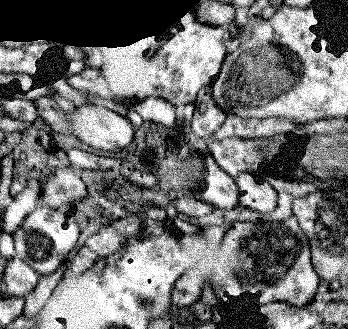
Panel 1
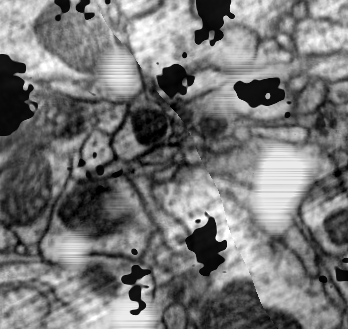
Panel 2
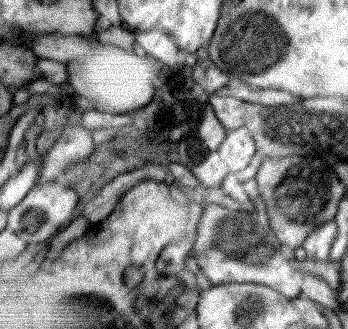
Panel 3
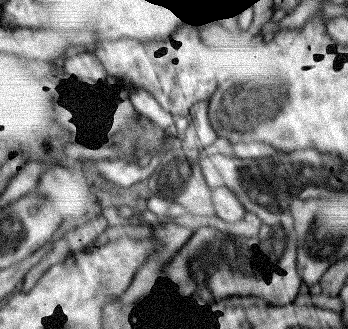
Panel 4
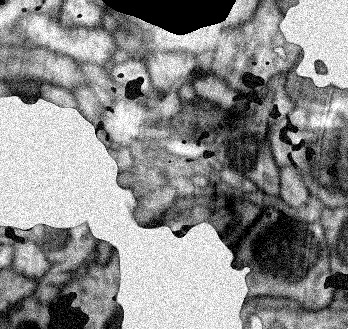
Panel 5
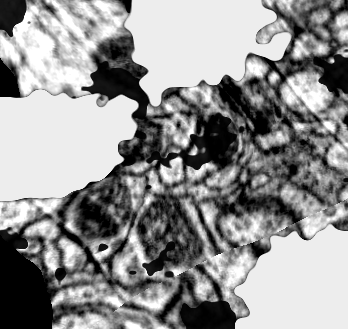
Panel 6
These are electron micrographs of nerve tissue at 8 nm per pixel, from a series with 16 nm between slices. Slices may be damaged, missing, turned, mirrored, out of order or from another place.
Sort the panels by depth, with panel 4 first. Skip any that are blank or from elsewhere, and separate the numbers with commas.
4, 5, 6, 1, 2, 3

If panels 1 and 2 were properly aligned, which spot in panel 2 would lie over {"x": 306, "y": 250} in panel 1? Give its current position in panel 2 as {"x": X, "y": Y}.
{"x": 55, "y": 215}

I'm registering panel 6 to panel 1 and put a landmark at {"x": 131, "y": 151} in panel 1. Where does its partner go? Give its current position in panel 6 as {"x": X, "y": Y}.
{"x": 281, "y": 112}

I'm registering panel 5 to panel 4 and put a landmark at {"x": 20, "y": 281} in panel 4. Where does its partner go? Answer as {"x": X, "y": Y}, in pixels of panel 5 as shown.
{"x": 93, "y": 251}

